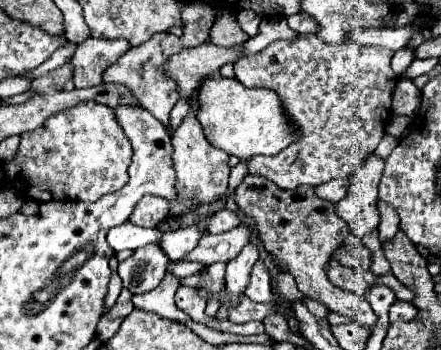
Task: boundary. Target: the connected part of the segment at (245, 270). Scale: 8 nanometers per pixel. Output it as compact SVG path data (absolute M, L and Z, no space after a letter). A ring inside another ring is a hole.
M249 242L247 246L243 246L243 250L237 254L237 258L233 258L229 264L227 264L227 274L225 274L225 280L227 280L227 286L229 286L229 294L231 294L231 304L237 302L237 298L243 294L247 282L249 282L249 272L251 272L251 266L257 262L259 258L259 246Z

